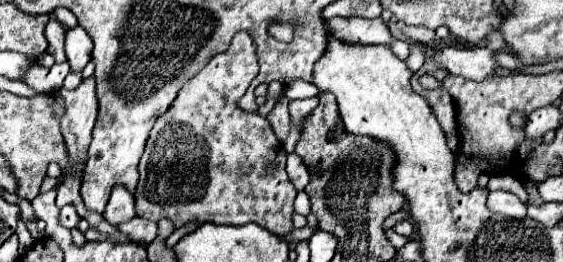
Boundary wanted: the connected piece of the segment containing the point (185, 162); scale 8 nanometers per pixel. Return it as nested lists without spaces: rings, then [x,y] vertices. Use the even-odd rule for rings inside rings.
[[[238,32],[228,52],[214,56],[204,70],[182,86],[170,110],[156,120],[146,142],[146,152],[138,166],[140,182],[134,192],[138,216],[152,222],[172,218],[176,226],[192,220],[234,226],[254,222],[276,236],[284,236],[292,230],[292,202],[298,190],[292,186],[286,174],[286,150],[276,140],[266,118],[262,118],[258,112],[250,114],[238,108],[238,100],[244,96],[256,74],[256,46],[246,32]]]

